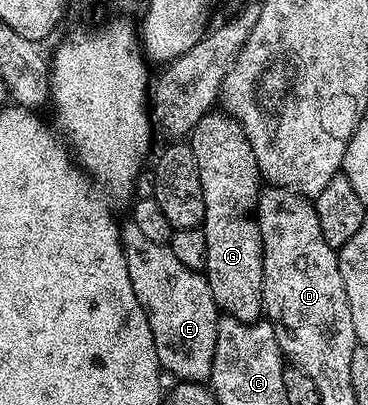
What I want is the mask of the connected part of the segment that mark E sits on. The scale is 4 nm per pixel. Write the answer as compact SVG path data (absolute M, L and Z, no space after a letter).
M130 218L122 221L121 235L125 266L129 266L129 282L133 282L133 294L137 294L137 302L141 302L149 318L160 369L164 373L172 372L179 382L210 381L221 313L209 290L206 275L194 272L189 266L181 266L170 243L145 238L137 222Z

